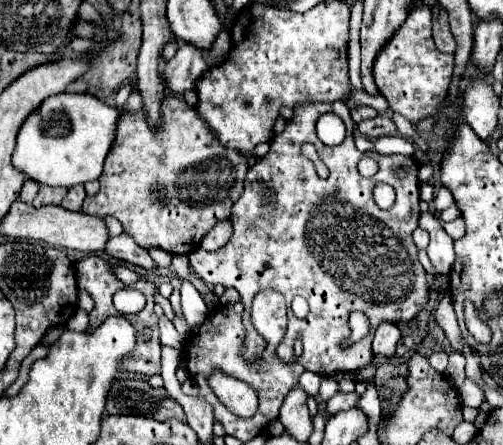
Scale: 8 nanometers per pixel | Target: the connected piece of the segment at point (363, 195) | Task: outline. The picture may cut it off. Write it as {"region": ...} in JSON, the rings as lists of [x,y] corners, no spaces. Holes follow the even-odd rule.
{"region":[[[306,102],[298,104],[294,108],[292,120],[286,122],[286,130],[278,134],[272,144],[270,152],[260,158],[256,166],[248,170],[246,182],[244,182],[244,194],[240,200],[232,206],[232,238],[226,242],[220,250],[216,252],[206,252],[202,248],[194,250],[188,258],[192,262],[192,270],[196,276],[200,276],[206,284],[216,286],[232,286],[240,292],[242,304],[244,304],[244,326],[246,326],[246,340],[244,340],[244,358],[250,362],[256,360],[262,350],[266,348],[266,340],[256,332],[251,320],[252,300],[254,296],[264,290],[264,288],[274,288],[284,294],[286,304],[290,306],[294,296],[304,296],[310,304],[310,312],[304,320],[296,318],[292,310],[288,310],[288,328],[278,344],[278,358],[284,362],[300,362],[306,370],[322,374],[322,376],[332,376],[338,372],[356,372],[368,364],[372,364],[374,354],[372,354],[372,338],[380,322],[408,322],[414,320],[416,314],[426,306],[428,302],[428,280],[422,264],[418,262],[418,250],[416,244],[412,242],[412,232],[418,226],[418,216],[420,216],[420,196],[418,196],[418,160],[414,156],[400,156],[400,154],[378,154],[378,152],[366,152],[368,156],[376,158],[380,162],[380,182],[388,182],[396,190],[396,202],[388,210],[380,210],[372,198],[372,188],[378,184],[378,176],[374,178],[364,178],[358,174],[358,160],[364,156],[356,146],[354,146],[354,122],[350,118],[350,110],[346,108],[344,102]],[[332,112],[342,118],[346,124],[346,140],[340,146],[326,146],[318,140],[316,136],[316,122],[322,114]],[[312,142],[316,146],[318,156],[322,162],[330,168],[330,176],[326,180],[320,180],[312,160],[304,158],[302,154],[302,144]],[[394,166],[406,166],[408,176],[398,180],[394,176]],[[264,192],[272,192],[272,206],[264,204],[262,196]],[[360,310],[366,314],[370,322],[370,332],[366,338],[356,342],[350,348],[340,348],[340,342],[350,336],[350,326],[348,326],[348,316],[350,312]],[[302,336],[302,356],[294,356],[294,340]]]}

